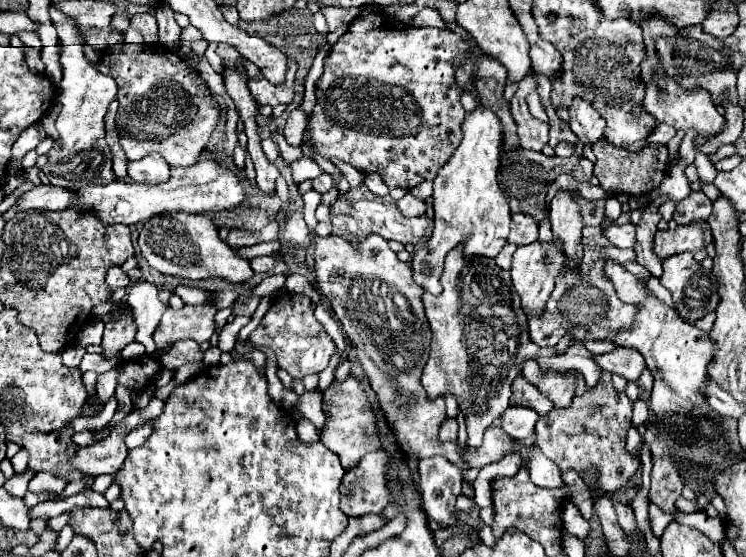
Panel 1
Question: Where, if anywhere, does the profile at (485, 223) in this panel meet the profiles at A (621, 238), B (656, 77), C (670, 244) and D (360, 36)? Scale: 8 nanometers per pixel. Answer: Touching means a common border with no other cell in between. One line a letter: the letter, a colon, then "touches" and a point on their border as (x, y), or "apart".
A: apart
B: apart
C: apart
D: touches (454, 150)

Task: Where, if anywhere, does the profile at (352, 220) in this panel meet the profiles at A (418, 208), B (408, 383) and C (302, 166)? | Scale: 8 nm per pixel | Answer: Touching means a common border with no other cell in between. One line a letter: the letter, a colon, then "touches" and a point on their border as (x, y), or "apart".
A: touches (405, 215)
B: touches (359, 241)
C: apart

